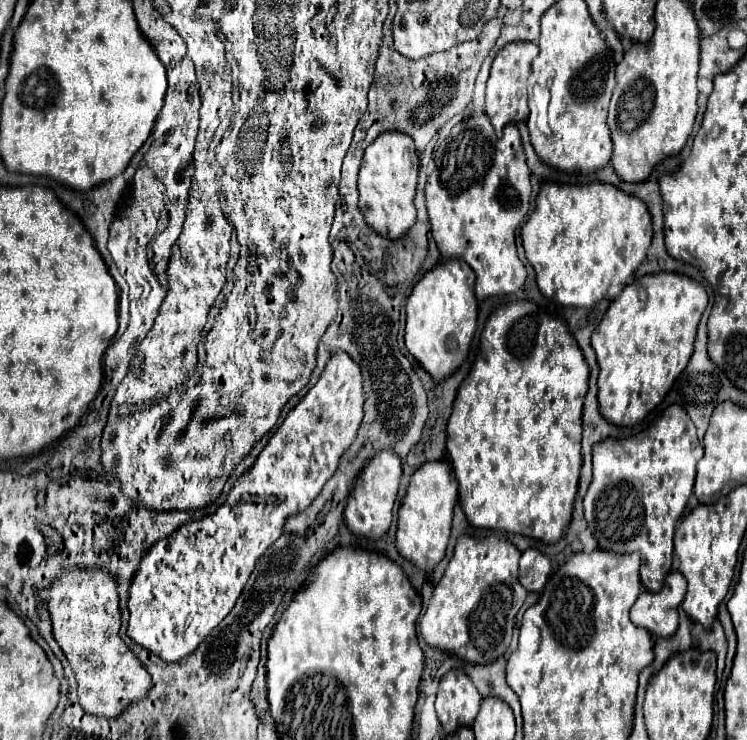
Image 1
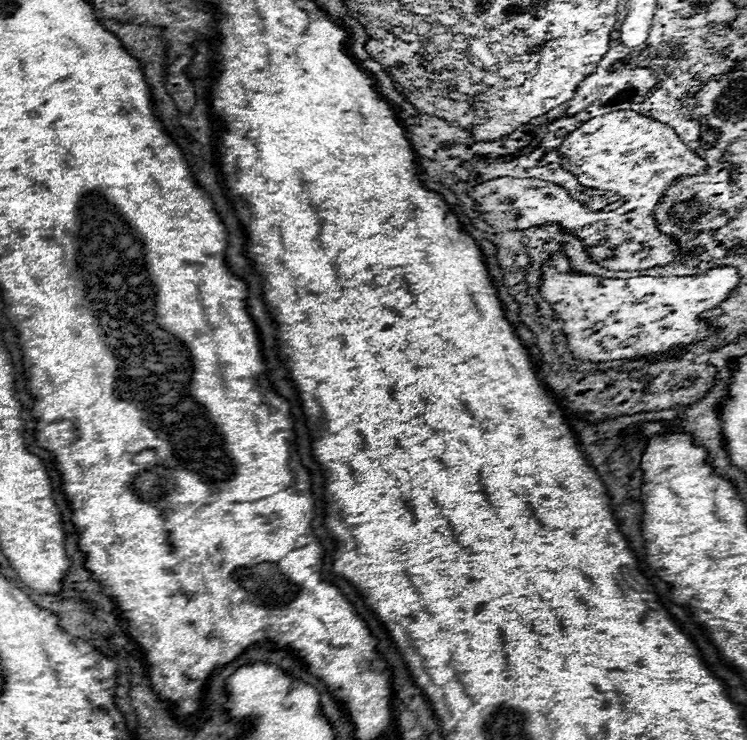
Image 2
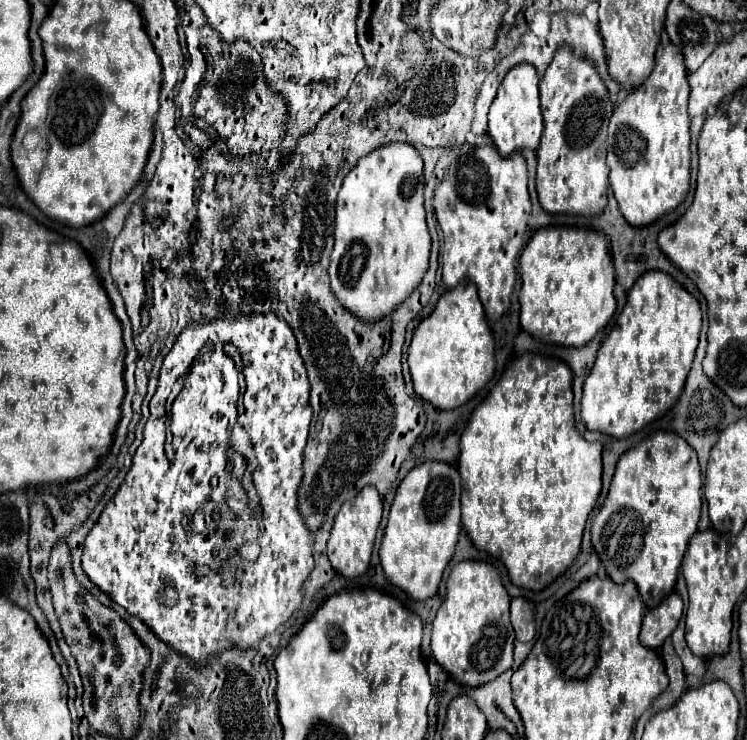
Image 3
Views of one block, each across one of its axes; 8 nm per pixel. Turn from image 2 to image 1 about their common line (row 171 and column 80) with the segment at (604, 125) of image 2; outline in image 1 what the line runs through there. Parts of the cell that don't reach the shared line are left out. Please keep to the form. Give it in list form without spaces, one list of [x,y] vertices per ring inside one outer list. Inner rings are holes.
[[[64,568],[60,576],[50,586],[50,600],[48,612],[54,626],[54,640],[64,650],[78,684],[78,700],[80,706],[94,716],[114,718],[118,716],[128,704],[146,696],[150,686],[150,674],[136,658],[136,654],[122,642],[118,636],[122,614],[120,614],[120,598],[118,598],[118,582],[112,572],[106,568]]]

